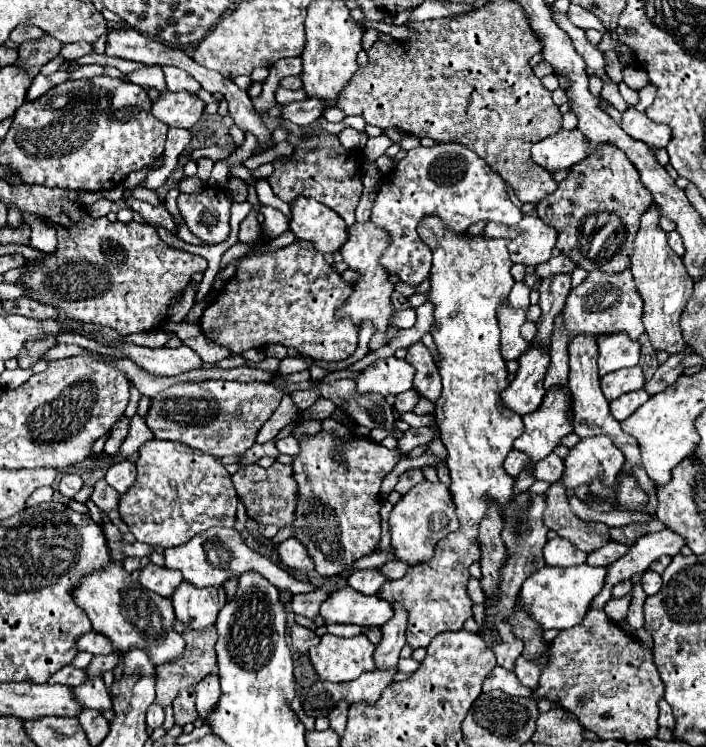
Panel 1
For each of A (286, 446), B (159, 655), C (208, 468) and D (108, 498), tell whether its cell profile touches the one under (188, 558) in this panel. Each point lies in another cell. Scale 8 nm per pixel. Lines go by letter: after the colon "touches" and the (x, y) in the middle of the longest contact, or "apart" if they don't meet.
A: apart
B: apart
C: touches (199, 533)
D: apart

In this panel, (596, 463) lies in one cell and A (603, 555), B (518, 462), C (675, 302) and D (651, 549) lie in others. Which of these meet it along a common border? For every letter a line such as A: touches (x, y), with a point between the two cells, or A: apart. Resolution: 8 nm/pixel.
A: apart
B: apart
C: apart
D: apart

